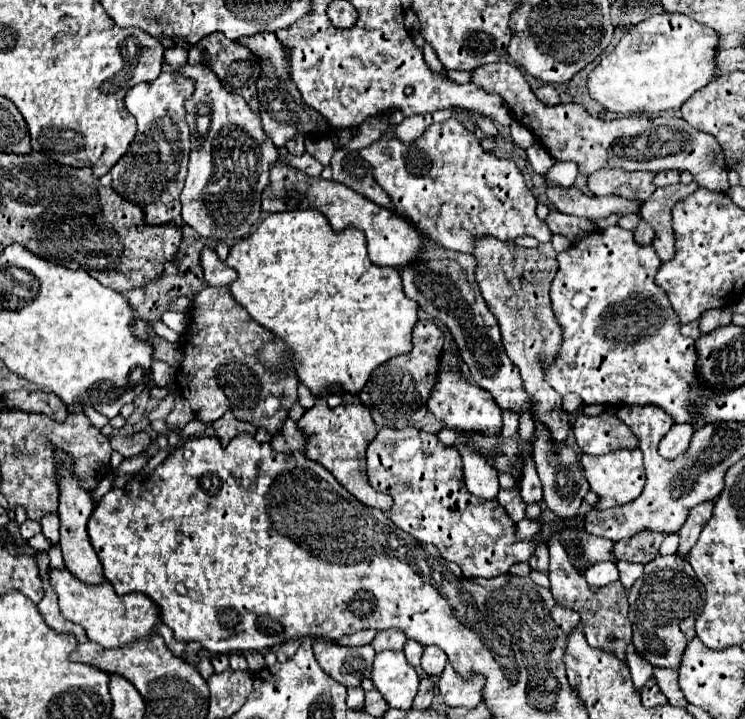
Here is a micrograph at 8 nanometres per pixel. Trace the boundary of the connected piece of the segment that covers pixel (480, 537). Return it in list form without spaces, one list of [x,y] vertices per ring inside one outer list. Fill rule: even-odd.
[[[381,428],[375,440],[367,446],[367,476],[369,484],[383,494],[393,498],[391,520],[417,538],[419,542],[433,544],[441,556],[449,562],[459,564],[463,576],[467,578],[493,578],[509,572],[513,564],[527,562],[537,548],[537,536],[529,540],[517,540],[517,524],[509,518],[507,510],[497,500],[483,500],[473,494],[463,484],[463,464],[455,448],[439,444],[435,434],[417,430],[417,428]]]

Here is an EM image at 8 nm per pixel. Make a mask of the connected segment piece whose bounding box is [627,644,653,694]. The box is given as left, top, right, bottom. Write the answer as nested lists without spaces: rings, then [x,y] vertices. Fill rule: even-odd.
[[[633,644],[627,646],[627,666],[629,666],[629,670],[631,670],[633,686],[635,686],[635,690],[641,694],[643,686],[645,686],[647,680],[653,676],[653,668],[651,668],[651,664],[647,664],[647,660],[643,660],[643,658],[635,652]]]

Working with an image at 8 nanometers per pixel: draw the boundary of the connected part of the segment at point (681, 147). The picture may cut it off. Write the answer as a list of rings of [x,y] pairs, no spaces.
[[[493,62],[475,68],[471,72],[471,82],[489,94],[501,96],[511,114],[517,114],[517,122],[529,128],[555,160],[575,162],[583,176],[603,168],[619,168],[627,172],[689,170],[699,186],[713,192],[729,190],[727,166],[723,162],[721,148],[715,144],[715,138],[707,136],[705,132],[695,132],[695,128],[691,128],[681,118],[623,116],[615,120],[601,120],[589,116],[579,104],[545,106],[529,90],[529,84],[525,82],[519,68],[509,62]]]

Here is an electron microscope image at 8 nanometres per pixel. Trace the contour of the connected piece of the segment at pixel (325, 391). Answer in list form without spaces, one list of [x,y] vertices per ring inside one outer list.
[[[295,210],[295,212],[279,212],[279,214],[267,216],[249,238],[243,238],[241,242],[233,244],[233,248],[227,256],[227,266],[237,270],[237,280],[233,284],[229,284],[229,292],[235,298],[235,302],[239,306],[243,306],[257,324],[261,324],[263,328],[267,328],[269,332],[273,332],[275,336],[279,336],[287,344],[291,356],[295,356],[295,360],[297,360],[295,372],[299,376],[299,382],[305,384],[315,398],[327,400],[327,404],[331,408],[339,406],[343,402],[345,394],[359,394],[361,388],[365,386],[365,382],[369,380],[371,372],[379,364],[383,364],[391,356],[397,356],[397,354],[411,350],[411,330],[417,322],[417,308],[419,306],[403,294],[399,272],[395,272],[395,268],[379,268],[379,266],[371,264],[371,260],[367,256],[367,244],[365,244],[363,232],[359,232],[355,228],[347,228],[347,232],[331,232],[331,226],[327,224],[327,218],[321,212]]]

